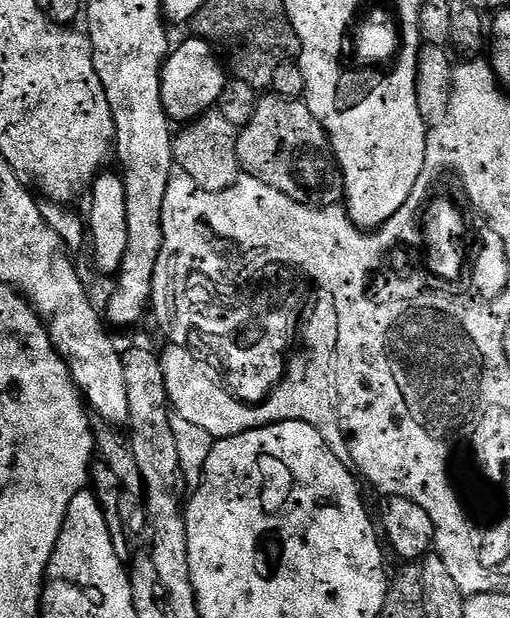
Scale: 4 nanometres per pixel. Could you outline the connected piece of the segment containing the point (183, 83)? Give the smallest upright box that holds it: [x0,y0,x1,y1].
[159,37,229,124]

